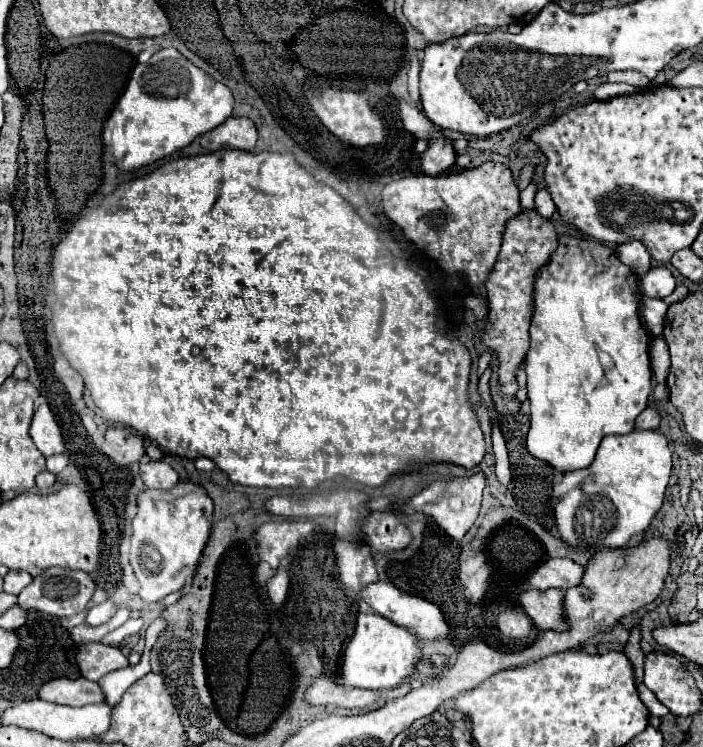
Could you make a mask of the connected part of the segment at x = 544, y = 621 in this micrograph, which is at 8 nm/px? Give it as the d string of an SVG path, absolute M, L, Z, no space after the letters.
M526 590L520 594L518 602L524 612L532 618L532 622L542 630L564 630L562 618L562 600L564 592L560 590Z

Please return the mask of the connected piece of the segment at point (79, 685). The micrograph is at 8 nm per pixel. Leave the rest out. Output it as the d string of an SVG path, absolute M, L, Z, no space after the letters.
M54 678L46 682L38 696L48 702L58 702L66 706L86 706L106 702L104 692L98 682L86 678Z

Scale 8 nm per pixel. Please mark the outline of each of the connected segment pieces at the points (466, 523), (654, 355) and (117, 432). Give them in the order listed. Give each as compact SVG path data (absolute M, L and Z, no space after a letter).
M478 470L478 472L470 474L470 476L464 476L464 478L452 476L452 478L446 478L446 480L436 480L434 482L434 490L432 490L432 484L430 484L426 490L416 494L412 498L412 502L410 502L410 508L418 510L418 512L424 512L426 516L434 518L438 522L438 526L448 536L452 536L454 540L462 540L464 534L476 522L476 516L478 516L478 510L480 510L480 502L482 502L484 486L486 486L486 478L484 478L482 470Z
M652 338L650 360L652 360L654 378L658 382L666 382L666 376L668 376L668 370L670 370L670 354L668 354L668 344L662 338Z
M110 428L104 436L102 452L108 458L112 458L116 464L130 466L130 464L138 464L144 458L146 448L140 436L126 432L122 428Z

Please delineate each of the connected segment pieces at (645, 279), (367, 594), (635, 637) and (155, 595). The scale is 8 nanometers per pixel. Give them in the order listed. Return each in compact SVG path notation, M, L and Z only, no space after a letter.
M666 266L650 268L644 276L640 276L642 294L648 298L666 298L674 292L676 280Z
M376 582L376 584L370 584L368 588L364 588L360 592L360 598L374 610L378 612L380 616L388 618L390 622L398 622L398 626L404 626L406 630L412 630L412 634L416 634L422 642L430 640L430 642L436 642L436 640L442 640L450 634L450 626L446 624L444 616L442 616L442 610L432 604L430 600L424 600L420 596L410 596L408 592L402 592L398 590L392 582Z
M636 625L631 631L629 635L628 642L624 647L624 654L628 656L629 660L632 662L634 666L635 672L635 682L636 684L641 684L644 675L644 658L645 654L641 649L640 641L642 639L640 625Z
M178 482L172 490L144 490L138 494L138 512L132 520L132 550L130 564L140 582L138 596L144 602L156 602L162 596L180 590L188 578L192 578L200 566L206 542L210 538L212 526L212 500L194 482Z

